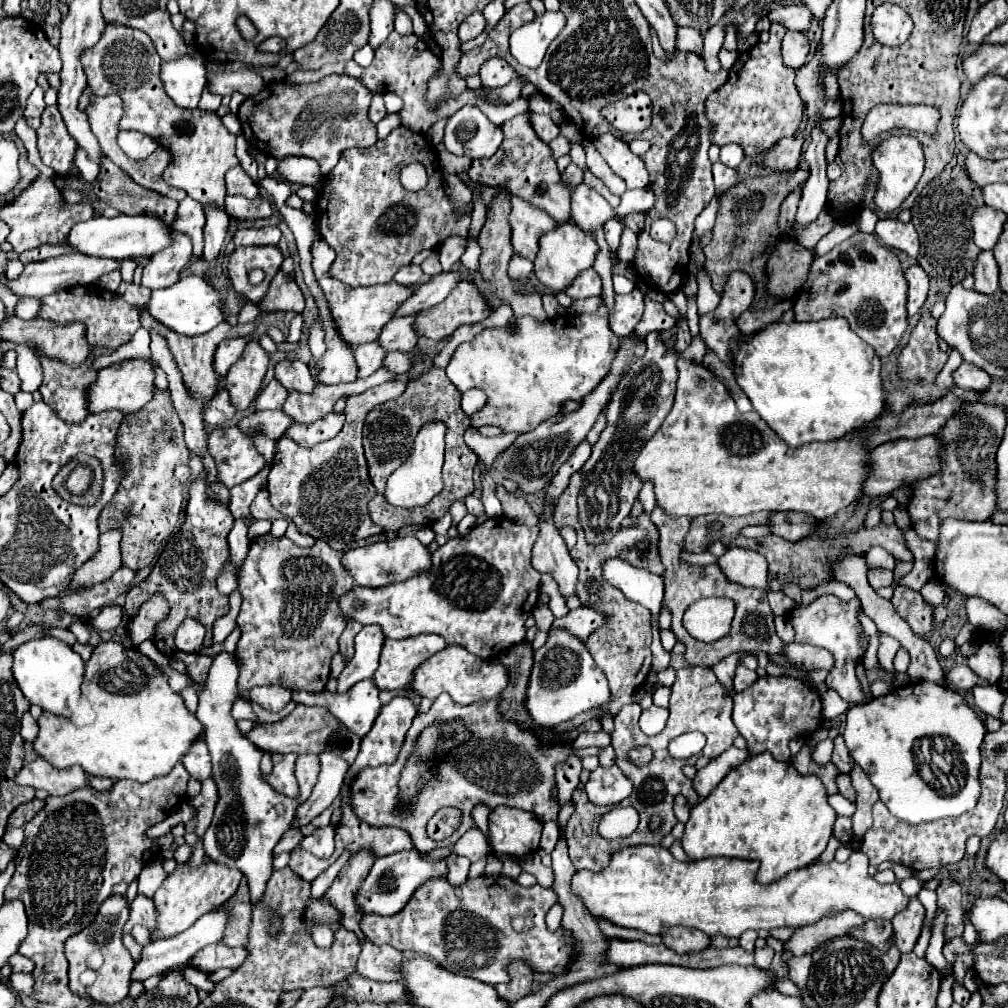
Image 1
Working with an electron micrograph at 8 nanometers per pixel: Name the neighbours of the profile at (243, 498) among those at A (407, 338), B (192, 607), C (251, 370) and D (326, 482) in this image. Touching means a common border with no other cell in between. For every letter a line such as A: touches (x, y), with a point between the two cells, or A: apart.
A: apart
B: touches (230, 512)
C: apart
D: touches (267, 475)

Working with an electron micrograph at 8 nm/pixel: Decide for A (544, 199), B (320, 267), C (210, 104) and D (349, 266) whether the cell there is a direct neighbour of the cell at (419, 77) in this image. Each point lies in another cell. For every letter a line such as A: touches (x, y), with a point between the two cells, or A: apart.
A: touches (513, 117)
B: apart
C: apart
D: touches (412, 129)

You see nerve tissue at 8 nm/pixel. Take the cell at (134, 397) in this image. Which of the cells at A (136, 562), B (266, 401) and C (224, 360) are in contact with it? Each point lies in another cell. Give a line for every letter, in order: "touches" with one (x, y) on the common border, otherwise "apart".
A: touches (143, 405)
B: apart
C: apart

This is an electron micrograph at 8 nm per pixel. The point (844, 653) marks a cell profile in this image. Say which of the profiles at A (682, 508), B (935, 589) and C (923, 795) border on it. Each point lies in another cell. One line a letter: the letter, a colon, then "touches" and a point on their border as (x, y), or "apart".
A: apart
B: apart
C: touches (858, 703)

